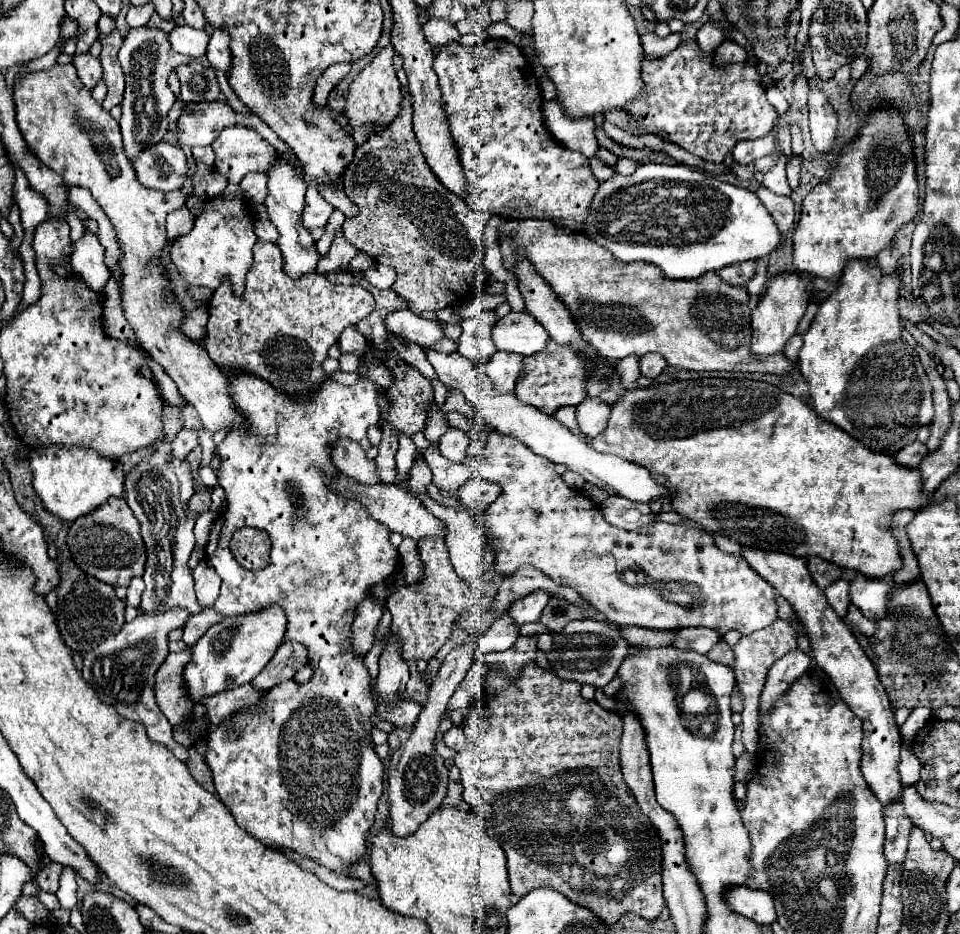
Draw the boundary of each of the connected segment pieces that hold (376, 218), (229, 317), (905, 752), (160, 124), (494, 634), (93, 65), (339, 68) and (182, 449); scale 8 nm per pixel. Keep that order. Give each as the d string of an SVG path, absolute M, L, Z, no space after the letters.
M404 69L397 71L397 77L403 85L405 101L389 129L395 131L395 139L385 139L387 131L371 135L357 147L355 159L345 171L345 193L359 207L361 215L347 219L343 233L351 245L397 271L393 291L411 303L409 309L415 315L421 315L423 311L463 305L463 299L471 295L471 283L475 283L479 273L485 273L481 241L489 213L471 209L435 179L411 129L413 109Z
M257 241L253 247L253 265L247 271L245 293L241 297L233 295L227 281L211 297L211 317L207 323L207 353L221 367L251 367L263 379L271 379L275 387L299 395L299 391L311 391L319 379L325 379L321 361L327 357L327 349L337 343L345 327L359 323L375 309L375 299L371 291L361 285L333 285L321 273L305 275L303 279L287 279L283 275L283 259L275 243Z
M903 743L903 747L901 747L899 771L901 771L901 783L903 783L903 787L913 785L913 783L917 785L917 781L921 779L921 763L919 763L919 759L913 755L909 743Z
M151 27L131 29L123 47L119 51L119 63L125 73L125 97L123 97L123 115L119 119L123 149L129 161L137 159L139 153L155 143L159 143L167 131L167 113L175 103L175 95L167 85L169 73L177 67L177 63L189 63L191 57L179 55L171 51L167 43L167 33Z
M503 611L501 617L495 619L495 623L487 629L487 633L479 641L479 653L499 653L507 651L519 637L519 627L509 615L509 611Z
M89 51L75 55L73 65L77 69L77 75L81 79L81 83L87 89L93 89L97 85L97 81L101 81L101 61L97 57L93 57Z
M339 63L339 65L331 65L323 75L321 79L317 81L317 87L315 87L315 95L313 99L323 107L327 103L327 95L335 89L335 85L339 85L345 75L351 71L351 63Z
M183 429L183 431L177 435L177 439L175 439L173 455L185 459L197 445L199 445L199 431L195 431L195 429Z

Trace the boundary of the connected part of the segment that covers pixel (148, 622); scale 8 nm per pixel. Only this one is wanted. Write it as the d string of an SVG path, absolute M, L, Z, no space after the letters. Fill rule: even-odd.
M169 607L159 613L139 613L131 623L125 623L117 635L105 639L99 647L89 651L83 657L83 679L97 691L99 699L107 705L113 705L117 713L125 719L141 723L147 729L147 735L153 741L167 745L175 757L187 763L189 753L185 747L179 747L171 737L171 723L159 711L155 701L155 673L169 653L169 631L179 629L187 623L191 613L181 607Z

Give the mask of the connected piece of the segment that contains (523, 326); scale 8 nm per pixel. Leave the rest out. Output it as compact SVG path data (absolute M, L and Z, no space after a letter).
M527 311L509 313L493 327L493 343L497 349L519 353L519 355L535 355L543 351L549 335L541 323L537 323Z

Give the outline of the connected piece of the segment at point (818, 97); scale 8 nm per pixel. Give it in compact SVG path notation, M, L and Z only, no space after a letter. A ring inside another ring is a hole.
M819 87L809 91L809 121L811 121L811 139L819 151L829 151L835 141L837 131L837 113L827 101L825 93Z

